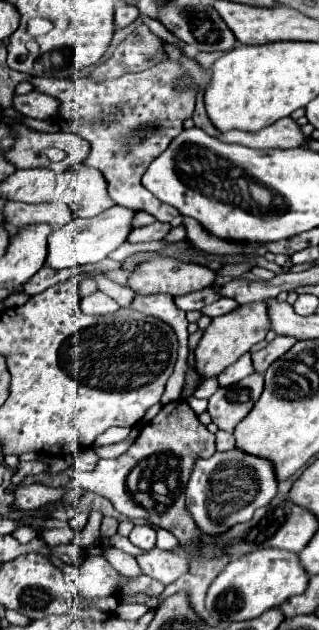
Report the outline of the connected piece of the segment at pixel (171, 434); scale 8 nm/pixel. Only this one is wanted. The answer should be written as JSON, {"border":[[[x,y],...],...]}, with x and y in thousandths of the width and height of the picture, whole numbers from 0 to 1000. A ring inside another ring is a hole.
{"border":[[[527,638],[445,679],[420,705],[351,730],[307,730],[288,749],[251,752],[251,771],[339,790],[357,806],[401,822],[451,822],[495,838],[533,841],[564,863],[596,860],[627,848],[614,829],[583,810],[577,778],[614,727],[652,727],[677,717],[671,689],[627,673],[589,638]]]}

